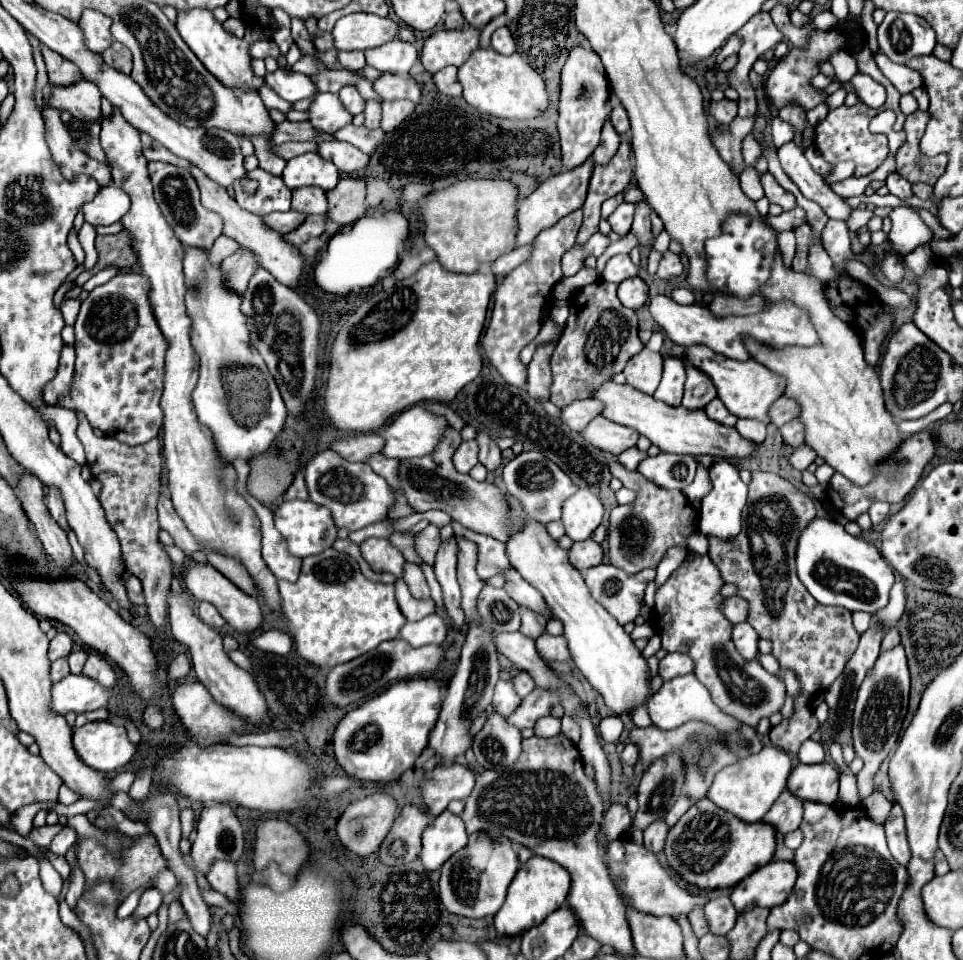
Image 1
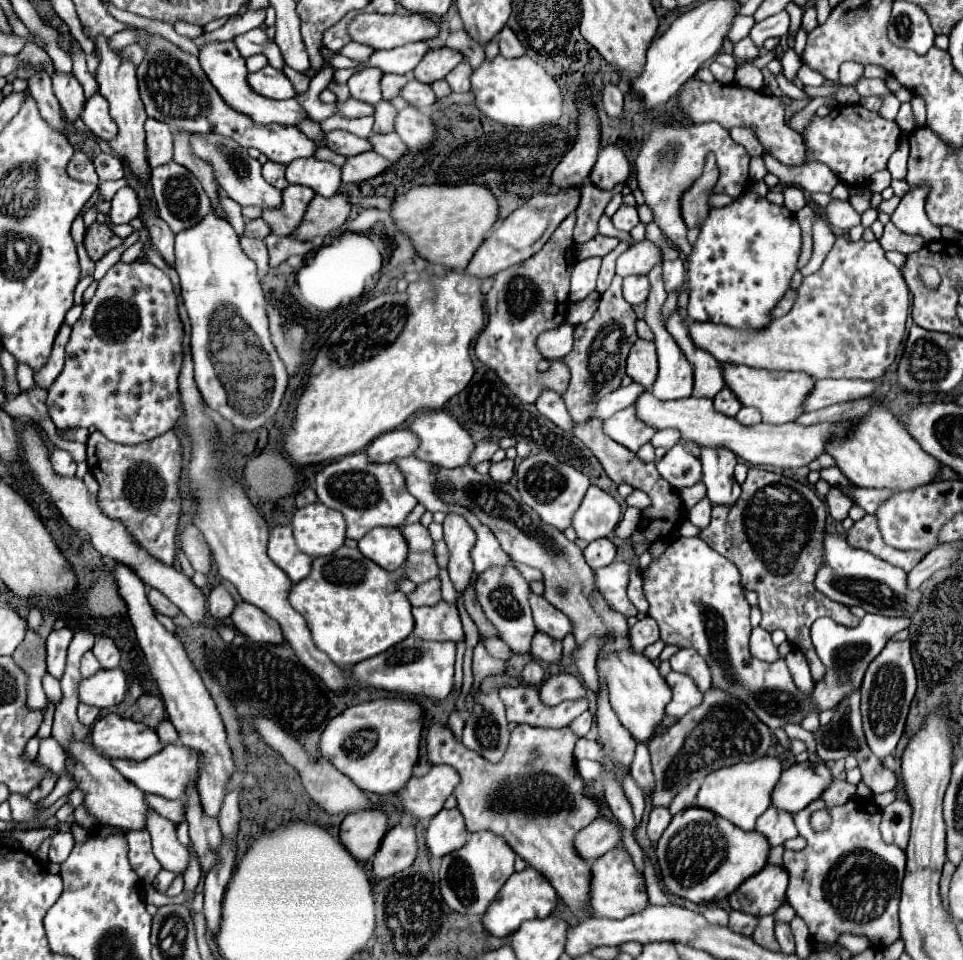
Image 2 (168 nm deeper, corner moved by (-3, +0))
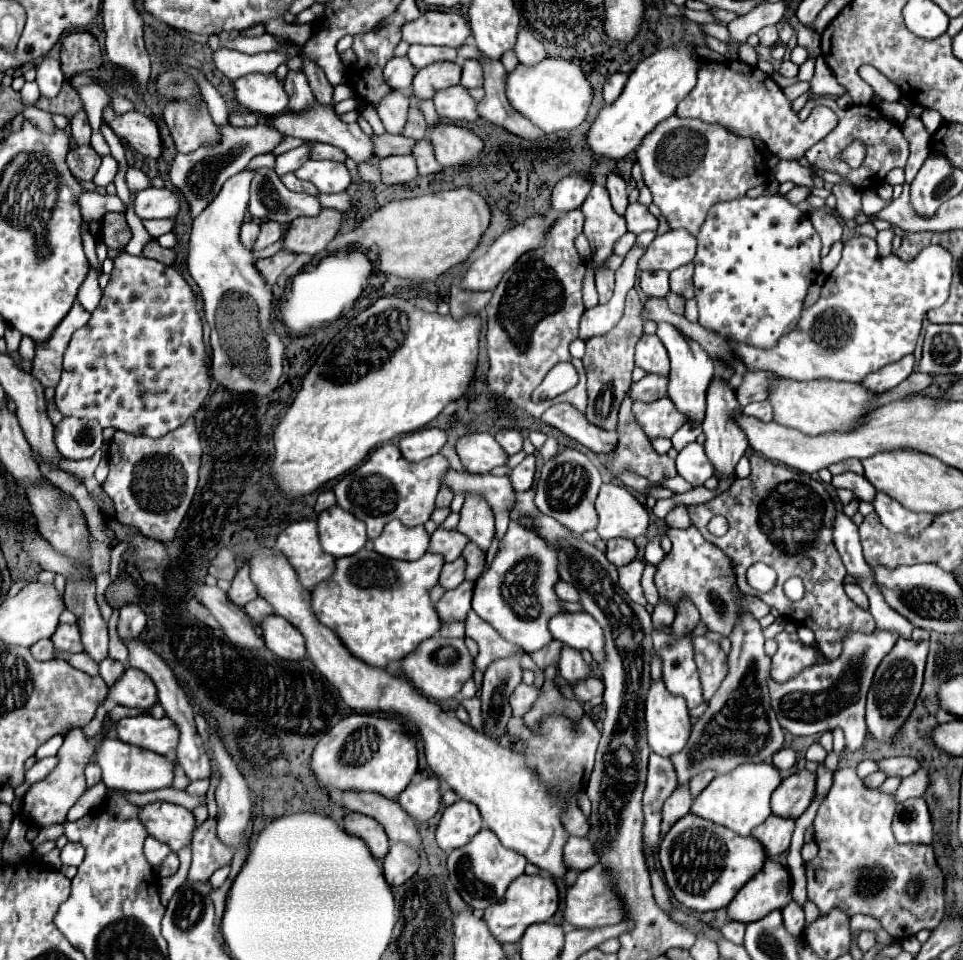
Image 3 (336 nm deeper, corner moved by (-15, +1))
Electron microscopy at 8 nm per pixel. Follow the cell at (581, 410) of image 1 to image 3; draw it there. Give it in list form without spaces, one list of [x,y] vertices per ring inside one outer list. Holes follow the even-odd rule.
[[[645,375],[641,381],[631,385],[629,395],[631,395],[633,401],[643,401],[643,403],[661,399],[661,397],[667,395],[667,377]]]

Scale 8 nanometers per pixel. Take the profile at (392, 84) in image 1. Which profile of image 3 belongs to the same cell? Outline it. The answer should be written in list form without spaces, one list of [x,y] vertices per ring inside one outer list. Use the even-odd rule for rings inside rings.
[[[461,85],[447,87],[447,91],[437,91],[433,95],[433,103],[441,117],[453,121],[475,121],[479,117],[475,111],[477,103],[467,95]]]

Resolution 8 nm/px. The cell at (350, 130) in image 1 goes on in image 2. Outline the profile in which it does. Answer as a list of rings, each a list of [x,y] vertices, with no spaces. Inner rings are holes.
[[[395,132],[373,134],[373,136],[369,136],[369,140],[373,144],[373,150],[391,162],[399,162],[407,154],[407,146],[403,144],[403,140]]]

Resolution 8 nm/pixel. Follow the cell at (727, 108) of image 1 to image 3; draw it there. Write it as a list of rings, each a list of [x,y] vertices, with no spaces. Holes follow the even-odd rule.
[[[701,61],[697,85],[687,99],[679,103],[675,115],[695,117],[705,123],[719,123],[735,135],[761,139],[775,157],[789,161],[805,157],[805,153],[838,124],[837,115],[825,105],[815,107],[807,121],[799,121],[791,99],[785,97],[781,87],[767,73],[743,61]]]

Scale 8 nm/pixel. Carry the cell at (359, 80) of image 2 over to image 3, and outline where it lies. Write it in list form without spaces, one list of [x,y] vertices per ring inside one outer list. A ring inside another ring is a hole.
[[[393,57],[387,61],[387,65],[383,69],[383,81],[393,91],[403,91],[411,85],[415,73],[417,71],[413,71],[413,65],[405,57]]]

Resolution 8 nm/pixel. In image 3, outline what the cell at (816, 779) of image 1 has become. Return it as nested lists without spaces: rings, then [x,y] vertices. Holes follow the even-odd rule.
[[[801,769],[779,785],[775,795],[771,797],[771,809],[775,815],[781,817],[793,817],[797,819],[815,799],[815,789],[817,789],[817,775]]]

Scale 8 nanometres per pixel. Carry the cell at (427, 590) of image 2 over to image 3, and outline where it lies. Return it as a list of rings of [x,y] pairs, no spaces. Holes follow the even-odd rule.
[[[461,557],[455,559],[453,563],[445,563],[441,577],[439,577],[439,585],[447,591],[453,587],[459,587],[459,583],[463,583],[463,579],[465,579],[463,573],[465,573],[465,561]]]

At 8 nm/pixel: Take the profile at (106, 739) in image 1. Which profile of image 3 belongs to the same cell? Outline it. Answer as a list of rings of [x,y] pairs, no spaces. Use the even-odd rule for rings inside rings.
[[[147,713],[117,721],[115,731],[117,739],[123,739],[123,743],[131,743],[159,755],[169,755],[169,751],[173,751],[179,741],[179,731],[169,717],[155,719]]]

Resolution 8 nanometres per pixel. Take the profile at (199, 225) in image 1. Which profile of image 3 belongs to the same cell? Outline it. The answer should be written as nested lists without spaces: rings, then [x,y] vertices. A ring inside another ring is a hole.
[[[259,123],[257,127],[225,125],[225,127],[221,127],[221,135],[223,135],[223,141],[215,149],[211,149],[211,151],[209,149],[197,149],[195,153],[189,153],[189,155],[177,153],[177,157],[171,165],[171,171],[169,171],[171,183],[187,199],[189,213],[193,219],[217,197],[219,189],[229,179],[229,175],[243,171],[255,155],[271,153],[275,149],[275,145],[283,139],[283,135],[279,131],[267,127],[265,123]]]

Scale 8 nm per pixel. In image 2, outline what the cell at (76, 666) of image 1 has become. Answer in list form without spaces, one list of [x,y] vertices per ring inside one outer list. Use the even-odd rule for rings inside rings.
[[[87,652],[87,654],[83,656],[83,660],[81,660],[81,674],[83,674],[83,678],[93,676],[93,674],[99,672],[99,670],[101,670],[101,664],[99,664],[97,658],[93,656],[93,652]]]

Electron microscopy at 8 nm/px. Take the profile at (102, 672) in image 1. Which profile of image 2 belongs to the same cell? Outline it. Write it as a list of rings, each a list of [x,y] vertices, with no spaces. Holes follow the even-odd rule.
[[[99,636],[99,640],[93,646],[93,654],[97,656],[97,660],[101,662],[103,668],[119,666],[121,654],[119,654],[119,648],[115,646],[113,638],[109,638],[109,636]]]

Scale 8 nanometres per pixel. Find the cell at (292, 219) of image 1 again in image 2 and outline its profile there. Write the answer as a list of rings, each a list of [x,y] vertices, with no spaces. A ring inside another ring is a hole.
[[[255,218],[255,220],[247,220],[245,222],[245,236],[253,236],[253,238],[265,238],[269,234],[269,226],[261,220],[261,218]]]

